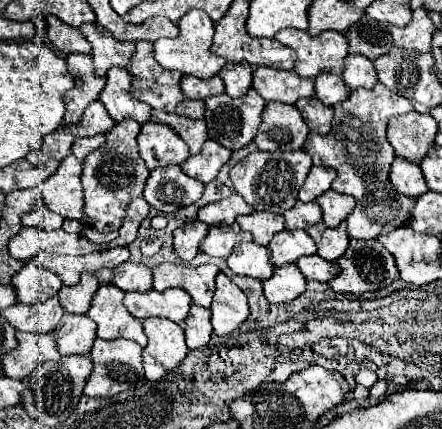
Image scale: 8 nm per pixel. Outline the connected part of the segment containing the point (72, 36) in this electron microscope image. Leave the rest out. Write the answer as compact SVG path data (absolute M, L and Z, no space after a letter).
M48 16L48 38L50 42L62 52L62 54L72 54L72 52L90 52L90 42L82 36L78 28L72 28L58 20L56 16Z

